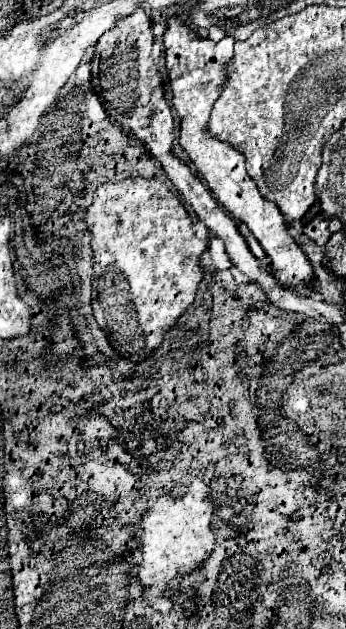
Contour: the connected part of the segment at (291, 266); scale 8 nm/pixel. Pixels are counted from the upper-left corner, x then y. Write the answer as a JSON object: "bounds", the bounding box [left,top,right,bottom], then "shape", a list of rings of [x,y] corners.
{"bounds":[164,18,316,296],"shape":[[[168,18],[168,30],[164,34],[166,48],[166,68],[170,78],[170,88],[174,92],[174,108],[180,116],[180,144],[188,152],[200,176],[206,180],[208,188],[216,194],[216,200],[230,212],[234,220],[240,220],[248,226],[248,230],[258,238],[266,256],[272,264],[272,276],[280,286],[290,290],[304,290],[304,296],[314,292],[316,272],[308,256],[294,242],[294,238],[286,230],[286,222],[282,212],[274,202],[268,202],[260,196],[254,180],[248,176],[244,158],[226,142],[214,142],[210,132],[206,130],[206,122],[210,118],[210,110],[222,94],[222,86],[226,84],[226,66],[234,56],[234,38],[222,38],[222,42],[212,42],[208,38],[200,38],[192,28],[188,28],[180,18]]]}

